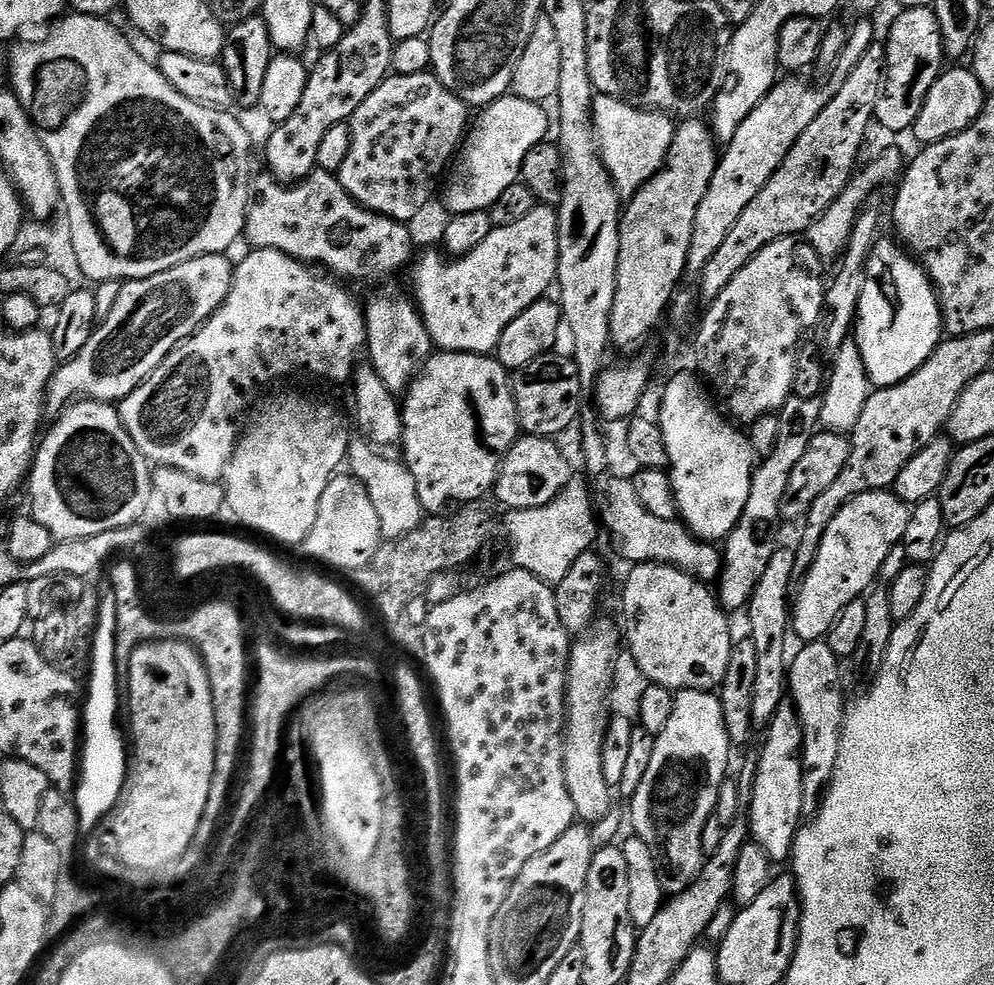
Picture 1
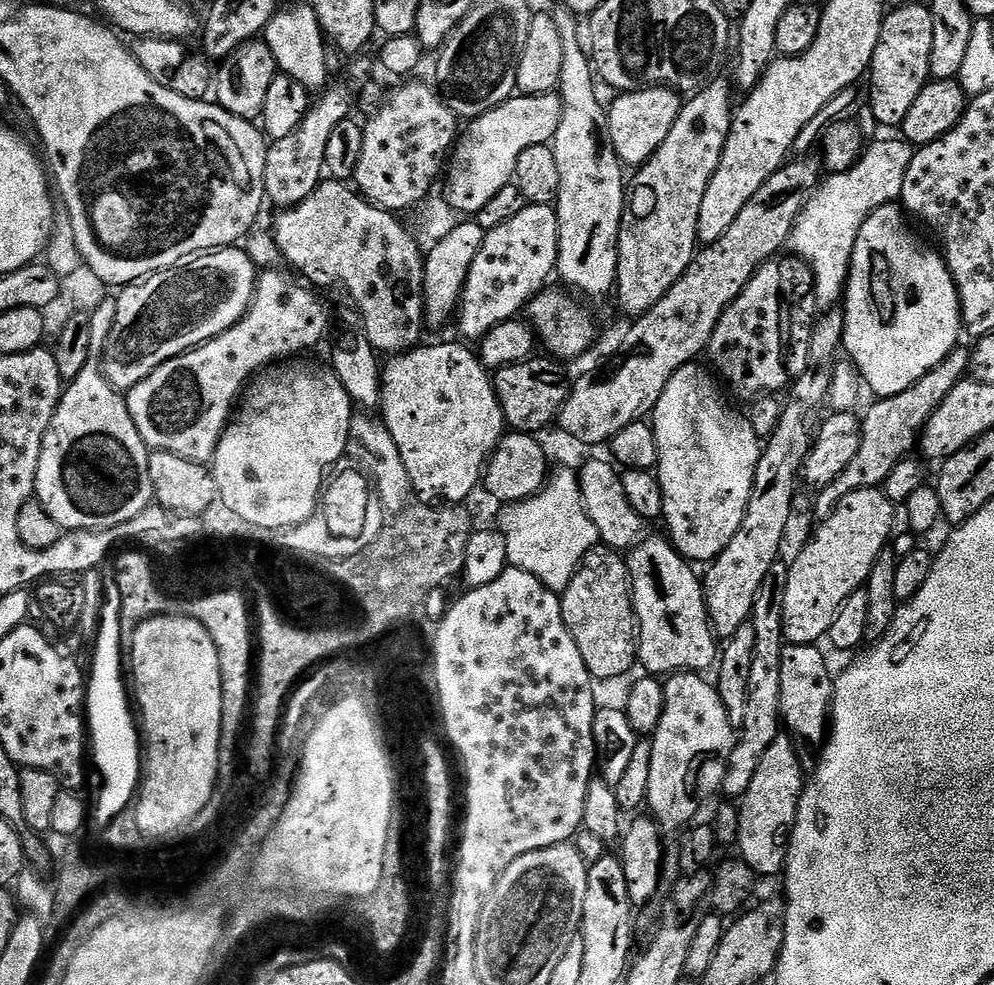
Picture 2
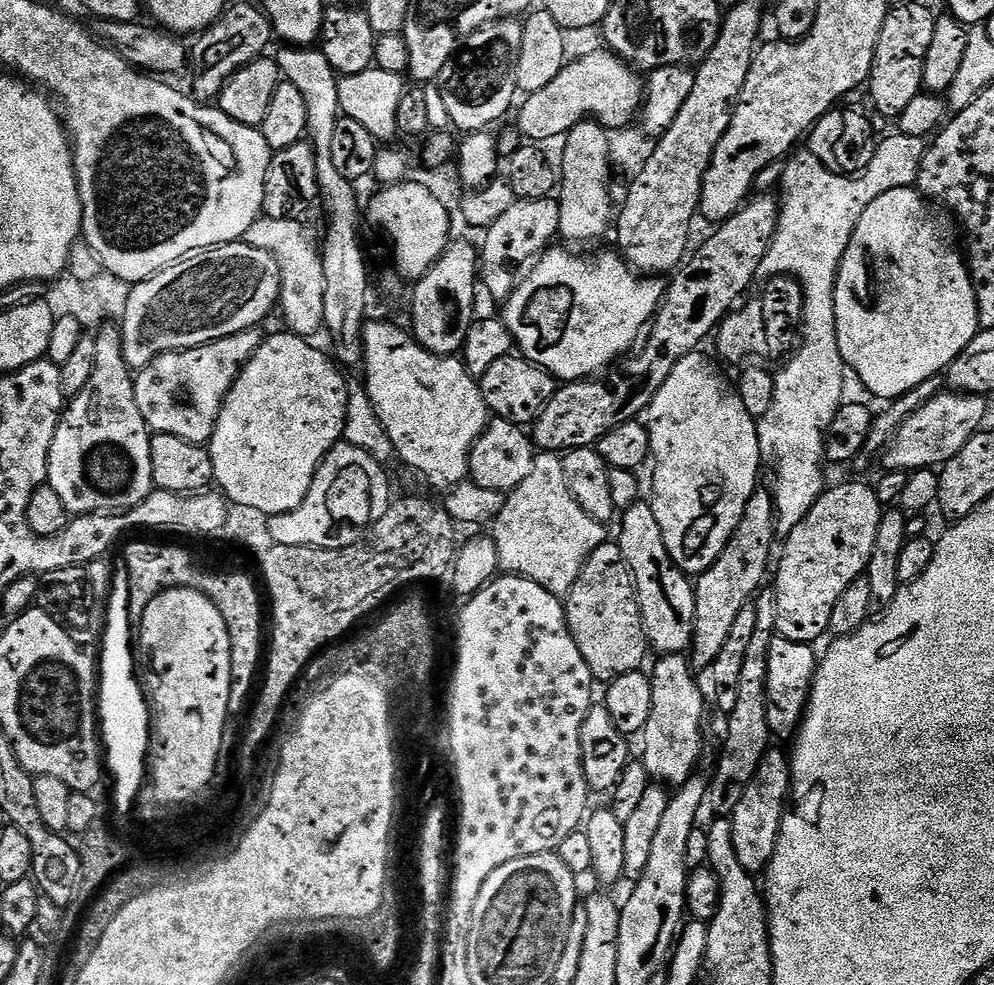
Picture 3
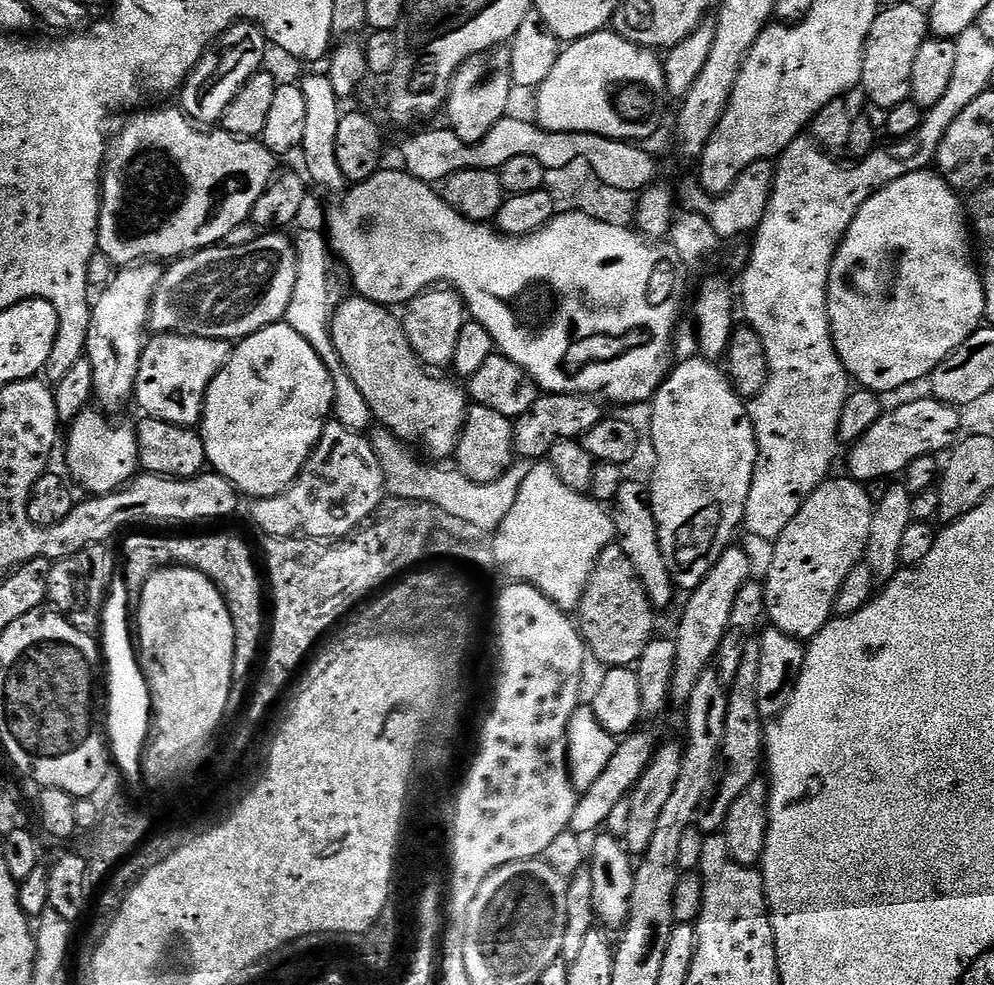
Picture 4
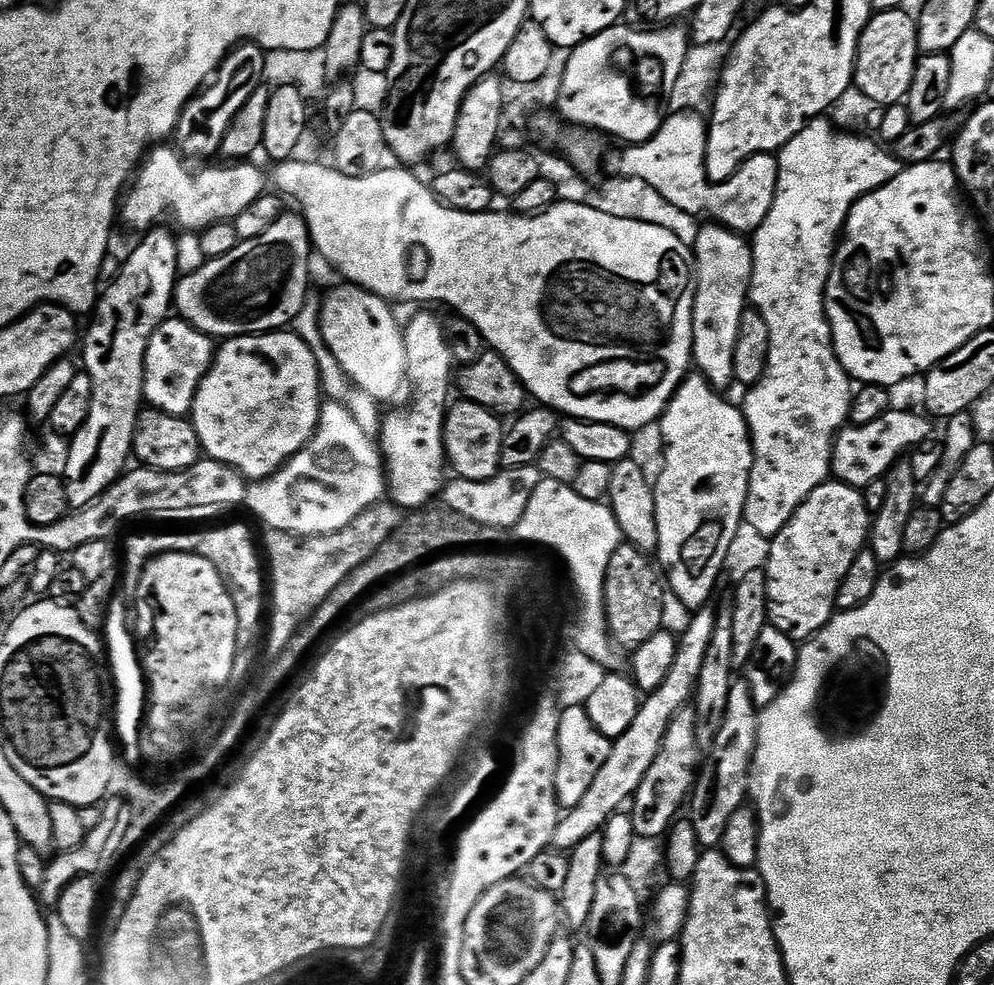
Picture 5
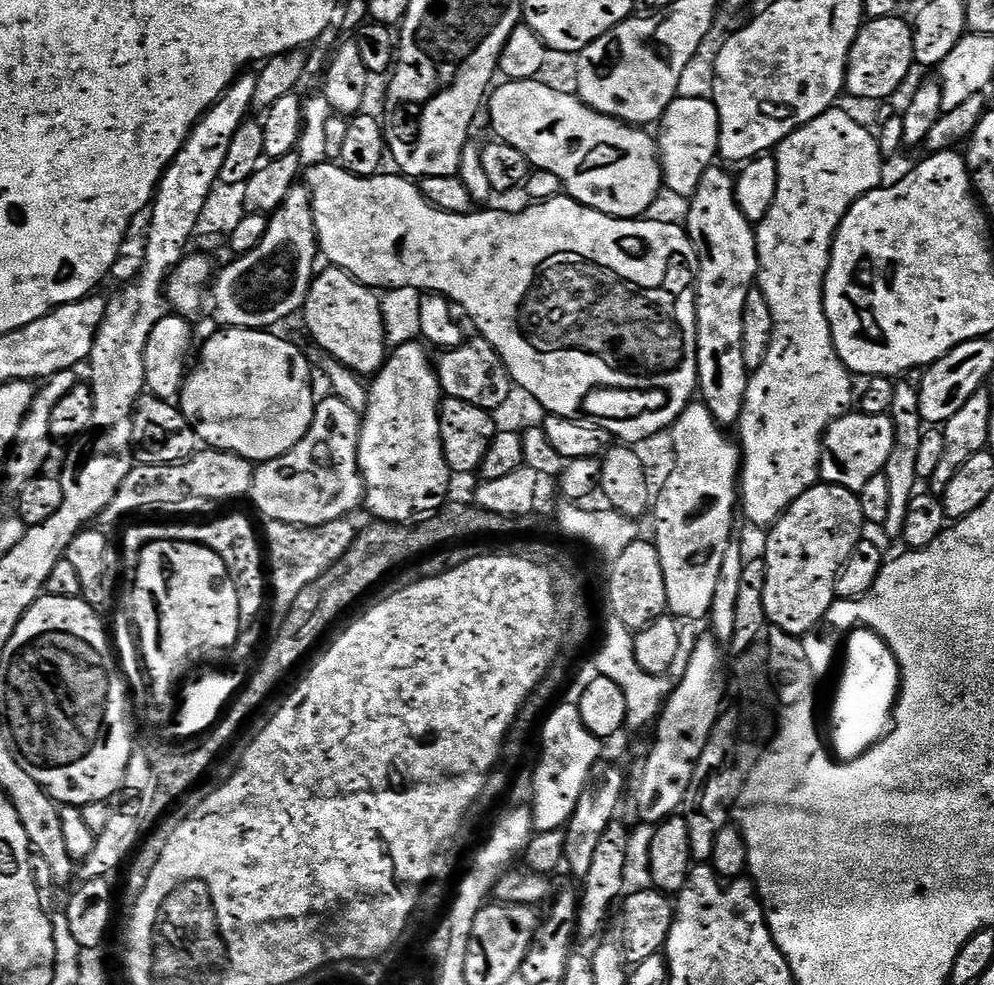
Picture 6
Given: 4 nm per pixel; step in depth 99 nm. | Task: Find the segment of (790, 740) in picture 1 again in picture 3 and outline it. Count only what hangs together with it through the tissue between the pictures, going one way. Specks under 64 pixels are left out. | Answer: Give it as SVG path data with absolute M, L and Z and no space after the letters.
M776 746L769 747L762 762L758 762L758 770L750 786L746 786L746 794L742 794L738 806L734 806L734 810L730 813L734 830L734 850L738 854L738 862L742 862L747 872L763 873L774 858L774 850L778 846L780 837L780 827L784 821L786 805L789 803L792 791L792 765L789 753L779 752Z

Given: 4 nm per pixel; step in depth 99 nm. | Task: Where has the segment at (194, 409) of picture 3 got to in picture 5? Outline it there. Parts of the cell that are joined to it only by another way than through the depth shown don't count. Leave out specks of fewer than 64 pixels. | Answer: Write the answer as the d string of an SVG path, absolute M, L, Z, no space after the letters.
M179 318L164 320L154 330L144 359L144 398L151 407L171 416L187 417L192 411L202 378L210 370L217 345L213 337Z

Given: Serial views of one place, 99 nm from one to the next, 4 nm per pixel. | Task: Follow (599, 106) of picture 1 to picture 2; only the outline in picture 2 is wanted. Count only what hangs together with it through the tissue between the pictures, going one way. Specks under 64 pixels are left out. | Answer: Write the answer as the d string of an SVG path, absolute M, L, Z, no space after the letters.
M667 86L640 88L637 92L621 92L617 100L607 105L608 138L612 141L616 157L625 166L645 164L662 142L666 142L666 134L670 134L670 126L680 113L681 93Z

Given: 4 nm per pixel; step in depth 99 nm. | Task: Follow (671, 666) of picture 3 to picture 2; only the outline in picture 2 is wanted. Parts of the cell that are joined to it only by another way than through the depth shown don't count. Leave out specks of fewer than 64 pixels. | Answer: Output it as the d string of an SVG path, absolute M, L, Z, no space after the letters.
M674 672L663 681L662 722L658 722L650 737L652 757L646 808L665 833L687 829L697 819L696 788L692 783L700 767L711 756L727 758L736 745L737 733L730 718L726 718L726 706L722 706L716 685L711 679L704 679L708 678L695 672Z

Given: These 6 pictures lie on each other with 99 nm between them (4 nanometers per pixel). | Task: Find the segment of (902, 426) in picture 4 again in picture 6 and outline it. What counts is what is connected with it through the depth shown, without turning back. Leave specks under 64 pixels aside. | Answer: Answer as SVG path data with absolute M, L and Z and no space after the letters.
M853 410L847 416L838 418L824 431L824 442L820 446L820 480L825 484L842 486L846 490L859 493L870 478L881 475L886 466L886 458L890 458L890 450L894 450L894 426L891 415L875 416L859 410Z

